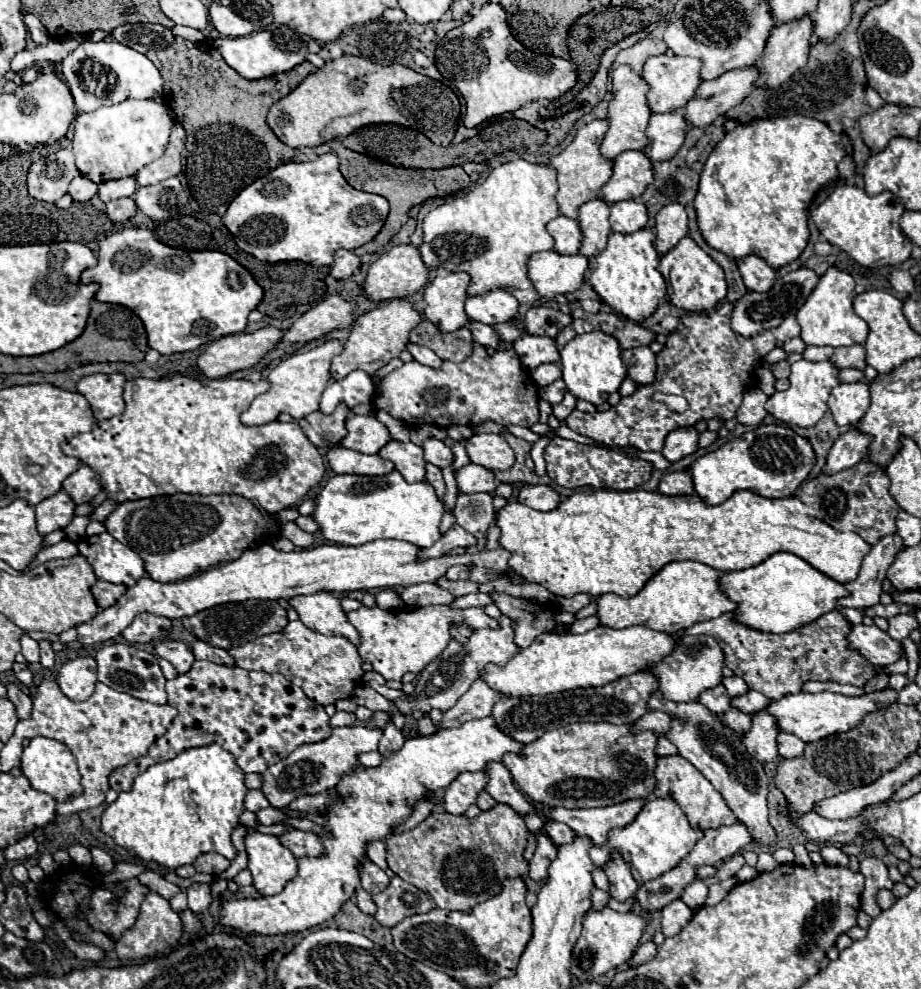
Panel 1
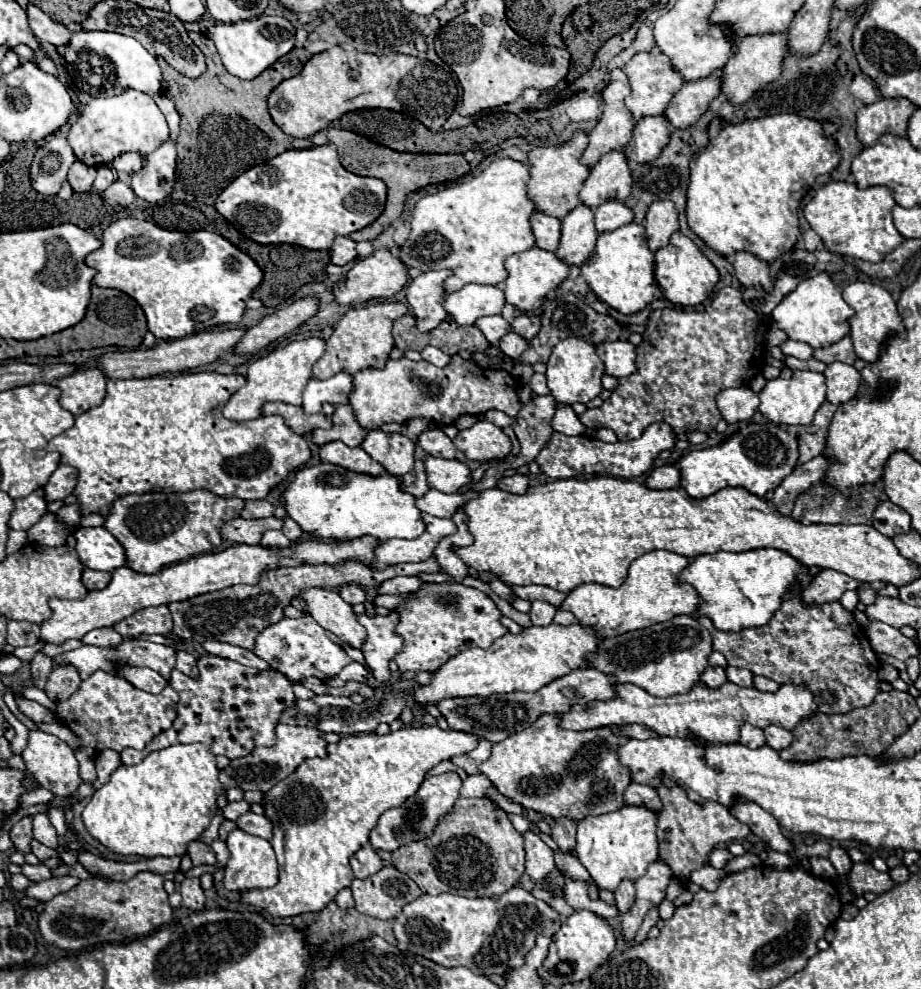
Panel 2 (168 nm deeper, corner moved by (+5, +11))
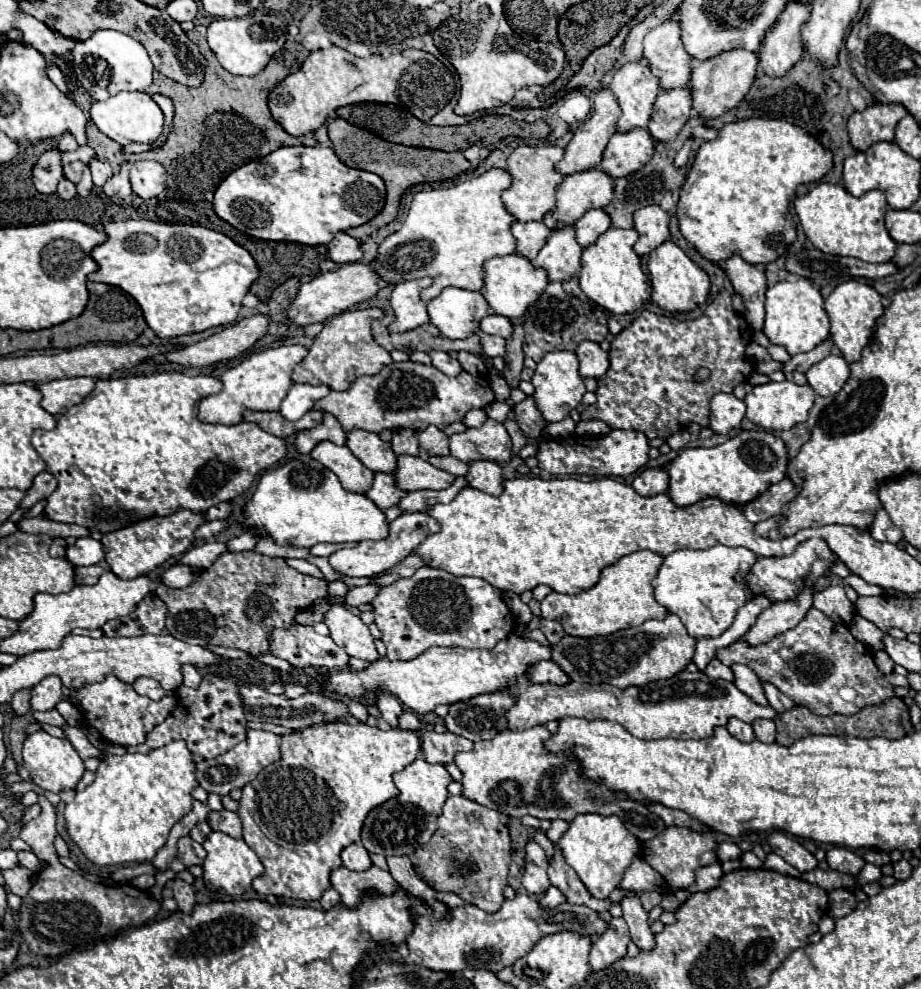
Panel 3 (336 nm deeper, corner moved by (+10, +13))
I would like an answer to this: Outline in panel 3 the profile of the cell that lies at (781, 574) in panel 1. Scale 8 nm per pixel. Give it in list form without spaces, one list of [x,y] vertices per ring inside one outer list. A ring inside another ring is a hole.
[[[714,545],[704,551],[680,549],[664,557],[658,575],[652,581],[656,601],[680,617],[690,637],[720,637],[734,621],[736,611],[748,603],[748,587],[738,583],[736,575],[748,575],[758,557],[744,547]]]

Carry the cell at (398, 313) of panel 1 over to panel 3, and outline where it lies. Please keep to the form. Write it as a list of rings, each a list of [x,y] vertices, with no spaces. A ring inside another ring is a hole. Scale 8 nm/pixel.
[[[350,309],[324,323],[324,329],[314,337],[308,355],[294,367],[292,381],[308,385],[328,385],[332,391],[346,391],[358,377],[376,375],[384,365],[392,363],[390,353],[380,347],[372,333],[370,323],[382,317],[380,309]]]

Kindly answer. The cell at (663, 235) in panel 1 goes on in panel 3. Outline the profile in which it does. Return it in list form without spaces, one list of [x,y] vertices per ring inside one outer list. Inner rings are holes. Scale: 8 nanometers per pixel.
[[[648,205],[634,213],[634,229],[638,231],[640,239],[634,245],[634,251],[642,257],[654,251],[658,245],[668,241],[670,215],[660,209],[660,205]]]

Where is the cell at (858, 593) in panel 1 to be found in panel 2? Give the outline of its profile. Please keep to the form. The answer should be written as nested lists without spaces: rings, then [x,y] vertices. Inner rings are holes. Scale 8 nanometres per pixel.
[[[821,569],[819,575],[813,577],[813,583],[801,593],[801,597],[811,603],[831,603],[831,601],[839,601],[841,595],[849,589],[859,589],[863,583],[857,583],[855,585],[849,585],[849,577],[845,573],[839,573],[839,571],[833,571],[833,569]]]

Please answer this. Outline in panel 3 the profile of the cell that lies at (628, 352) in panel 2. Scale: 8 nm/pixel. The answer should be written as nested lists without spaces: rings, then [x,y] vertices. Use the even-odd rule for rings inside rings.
[[[584,341],[576,347],[576,357],[580,363],[580,377],[600,377],[608,371],[608,353],[600,349],[598,343]]]

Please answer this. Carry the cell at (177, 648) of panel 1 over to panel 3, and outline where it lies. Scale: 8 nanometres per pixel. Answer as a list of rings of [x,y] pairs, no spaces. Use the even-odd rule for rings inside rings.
[[[184,665],[184,685],[186,685],[186,687],[198,687],[200,681],[202,681],[202,677],[200,677],[200,673],[196,671],[196,667]]]

